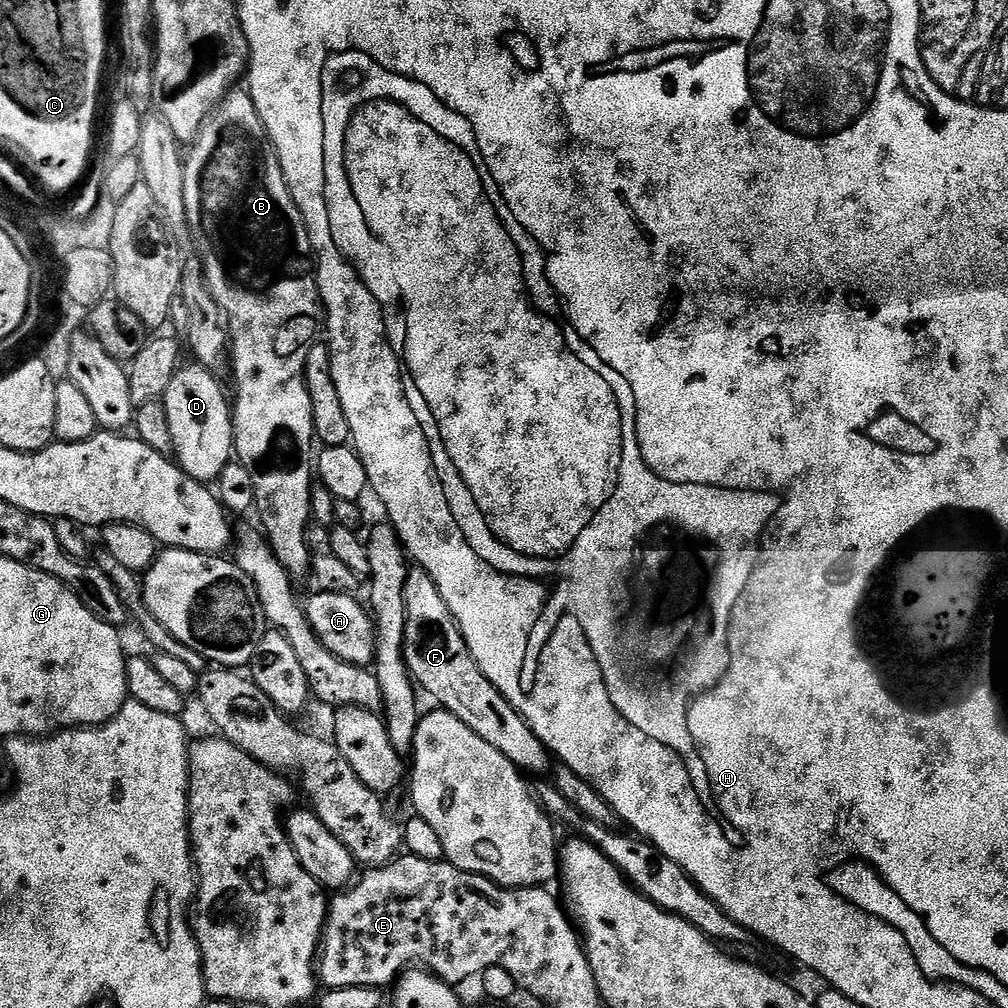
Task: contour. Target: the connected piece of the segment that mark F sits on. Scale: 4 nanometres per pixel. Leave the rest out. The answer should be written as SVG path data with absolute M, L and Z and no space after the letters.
M412 570L404 583L406 600L406 634L404 635L404 661L408 674L421 689L424 688L437 700L443 711L454 714L478 738L486 738L494 750L506 754L510 762L525 774L547 773L550 768L550 753L530 730L523 716L514 705L492 685L490 678L482 674L478 662L470 654L462 630L450 614L450 606L442 598L438 586L423 570Z

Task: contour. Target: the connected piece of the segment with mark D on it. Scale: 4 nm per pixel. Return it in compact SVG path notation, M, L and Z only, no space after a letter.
M199 362L181 367L165 390L162 403L170 418L170 436L174 459L190 478L201 482L219 481L222 470L234 456L232 408L224 397L224 388L213 373Z

